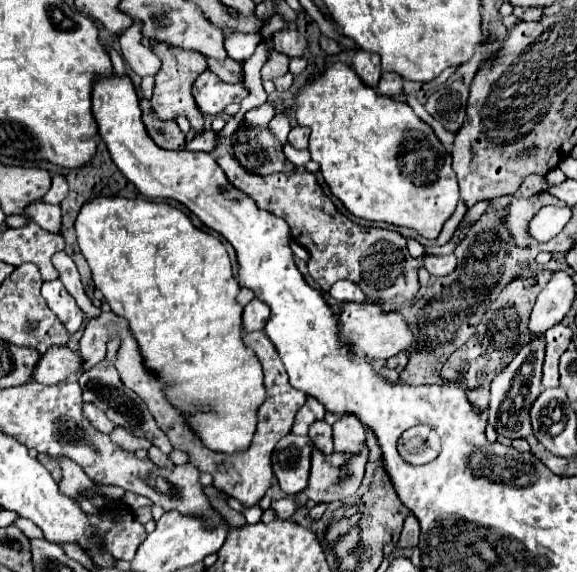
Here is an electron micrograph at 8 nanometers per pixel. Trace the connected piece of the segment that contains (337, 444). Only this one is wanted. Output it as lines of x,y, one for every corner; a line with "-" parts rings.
344,416
336,420
332,426
334,430
334,450
342,454
358,454
366,446
366,432
354,416

